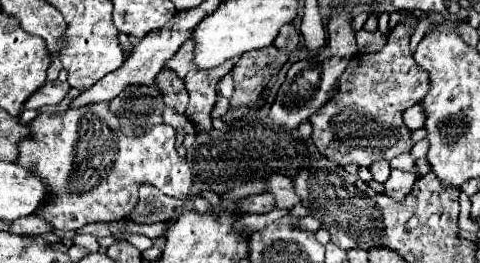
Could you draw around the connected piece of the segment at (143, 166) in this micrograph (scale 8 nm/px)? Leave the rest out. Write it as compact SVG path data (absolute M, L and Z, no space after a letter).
M92 104L76 110L68 110L62 114L46 114L40 112L30 124L30 136L18 142L18 166L32 170L36 178L44 178L48 182L48 190L52 190L52 202L36 214L58 230L76 230L90 222L112 222L126 220L138 204L138 186L142 182L154 184L162 194L174 196L180 200L188 200L192 192L192 172L184 158L176 152L176 128L172 126L154 126L146 136L138 140L118 140L118 118L110 114L108 104Z

